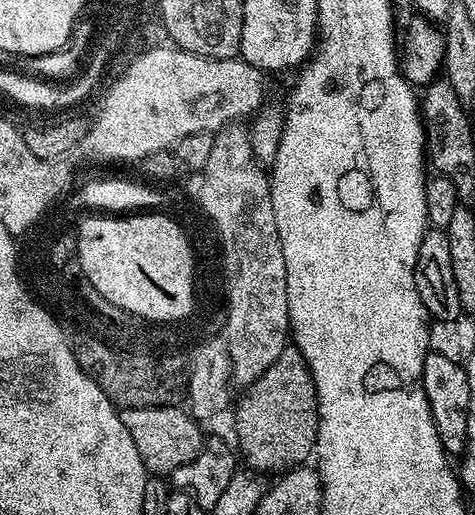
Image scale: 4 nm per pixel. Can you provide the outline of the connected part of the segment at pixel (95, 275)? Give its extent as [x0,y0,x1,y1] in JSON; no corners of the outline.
[77,214,190,318]

